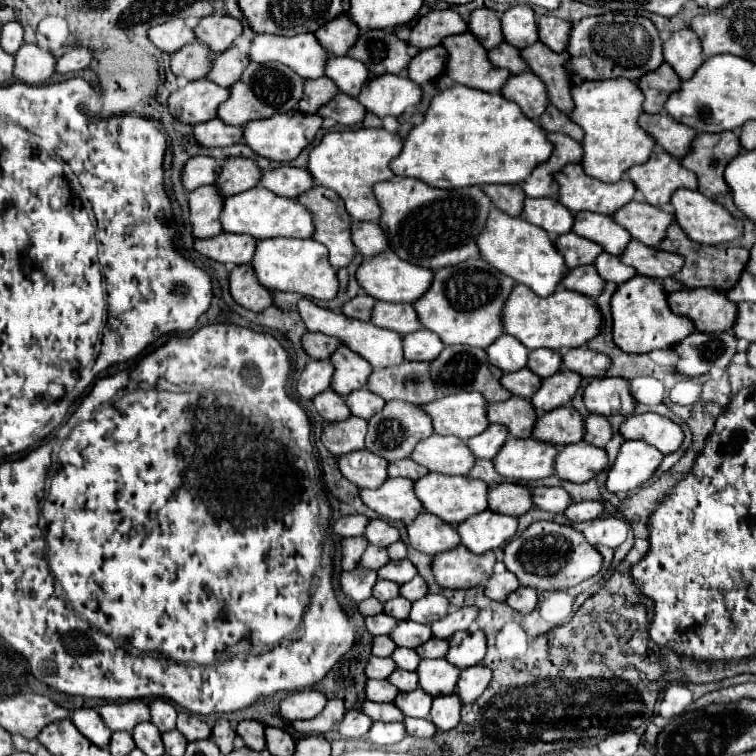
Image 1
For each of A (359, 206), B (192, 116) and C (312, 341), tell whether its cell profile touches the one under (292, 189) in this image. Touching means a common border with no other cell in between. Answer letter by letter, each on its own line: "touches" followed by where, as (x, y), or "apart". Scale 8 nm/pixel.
A: touches (311, 175)
B: apart
C: apart

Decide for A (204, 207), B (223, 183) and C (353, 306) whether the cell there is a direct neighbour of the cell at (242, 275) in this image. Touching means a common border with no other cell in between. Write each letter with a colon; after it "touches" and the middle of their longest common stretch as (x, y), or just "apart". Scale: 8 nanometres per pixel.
A: apart
B: apart
C: apart

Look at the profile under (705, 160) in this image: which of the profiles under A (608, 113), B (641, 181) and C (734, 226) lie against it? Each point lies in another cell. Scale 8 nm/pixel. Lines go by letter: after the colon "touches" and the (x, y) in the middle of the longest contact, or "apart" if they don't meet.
A: apart
B: touches (690, 171)
C: touches (705, 195)

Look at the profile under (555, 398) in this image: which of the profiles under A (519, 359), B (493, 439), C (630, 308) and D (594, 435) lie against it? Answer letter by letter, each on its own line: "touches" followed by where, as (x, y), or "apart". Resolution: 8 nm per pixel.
A: apart
B: apart
C: apart
D: apart

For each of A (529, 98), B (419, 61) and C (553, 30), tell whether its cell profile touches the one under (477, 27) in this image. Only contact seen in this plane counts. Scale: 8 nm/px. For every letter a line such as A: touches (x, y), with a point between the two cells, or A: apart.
A: apart
B: apart
C: apart

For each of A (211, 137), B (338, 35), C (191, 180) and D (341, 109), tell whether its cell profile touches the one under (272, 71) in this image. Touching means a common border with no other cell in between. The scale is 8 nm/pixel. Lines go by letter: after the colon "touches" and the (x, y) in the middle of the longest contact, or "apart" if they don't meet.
A: touches (229, 124)
B: apart
C: apart
D: apart

